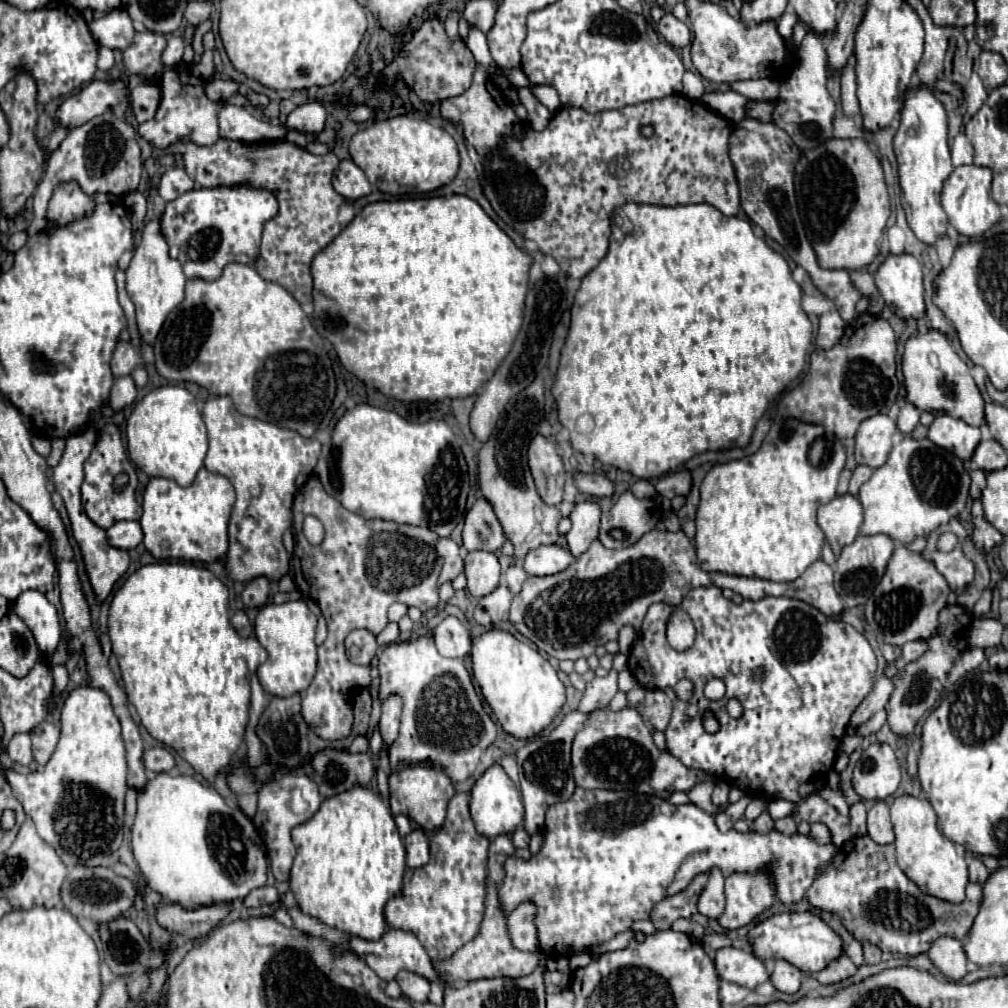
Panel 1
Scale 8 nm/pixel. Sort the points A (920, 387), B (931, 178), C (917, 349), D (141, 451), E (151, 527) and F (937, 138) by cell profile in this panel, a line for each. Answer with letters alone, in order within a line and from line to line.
A C
B F
D
E

